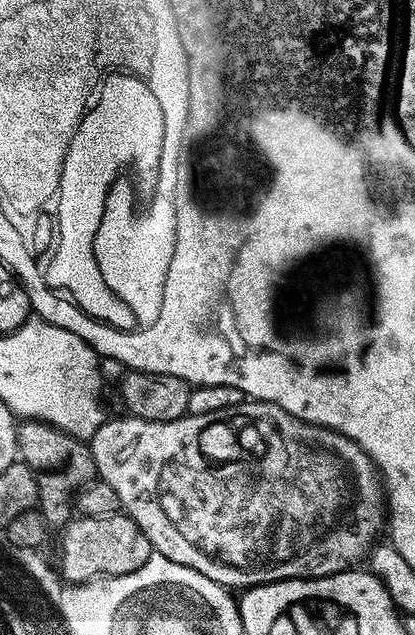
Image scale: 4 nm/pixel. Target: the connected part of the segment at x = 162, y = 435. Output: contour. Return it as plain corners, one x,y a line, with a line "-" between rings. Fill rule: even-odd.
248,404
231,406
229,409
217,410
211,414
186,415
175,419
171,423
155,423
147,419
139,419
128,415
120,415
114,419
106,420
105,424
99,427
99,431
91,439
93,451
93,462
97,464
97,472
100,480
111,483
115,495
121,497
121,508
147,535
154,553
163,555
171,559
171,563
183,563
183,567
191,567
198,578
211,579
224,587
252,587
254,585
267,585
270,581
291,581
294,579
308,579
311,577
329,577
332,573
344,573
354,563
361,563
366,560
367,554
374,545
378,544
380,535
387,525
387,505
385,491
377,468
370,457
363,452
362,448
356,445
350,437
343,436
342,433
335,432
333,429
325,429
318,425
307,424
300,421
297,417
292,417
289,413
281,413
276,421
269,413
260,413
257,409
248,409
-
167,465
183,465
189,469
189,473
209,473
211,467
227,467
227,471
221,471
221,475
229,475
229,505
221,497
221,507
219,499
215,501
215,545
189,545
184,541
179,531
174,531
163,525
159,516
160,510
157,509
161,497
159,497
159,483
157,483
157,473
165,469

